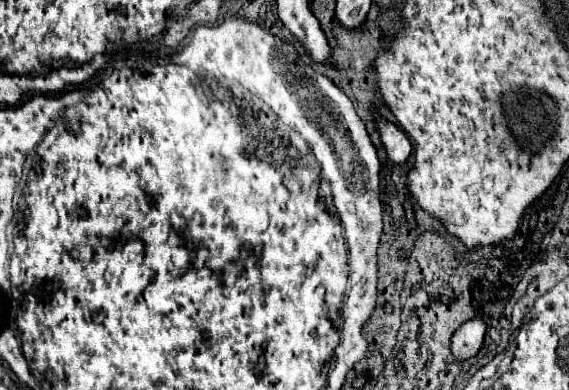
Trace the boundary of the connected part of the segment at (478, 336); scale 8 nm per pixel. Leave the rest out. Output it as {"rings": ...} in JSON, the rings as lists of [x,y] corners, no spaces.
{"rings":[[[480,318],[464,322],[452,336],[452,354],[456,360],[468,360],[478,354],[486,334],[486,324]]]}

